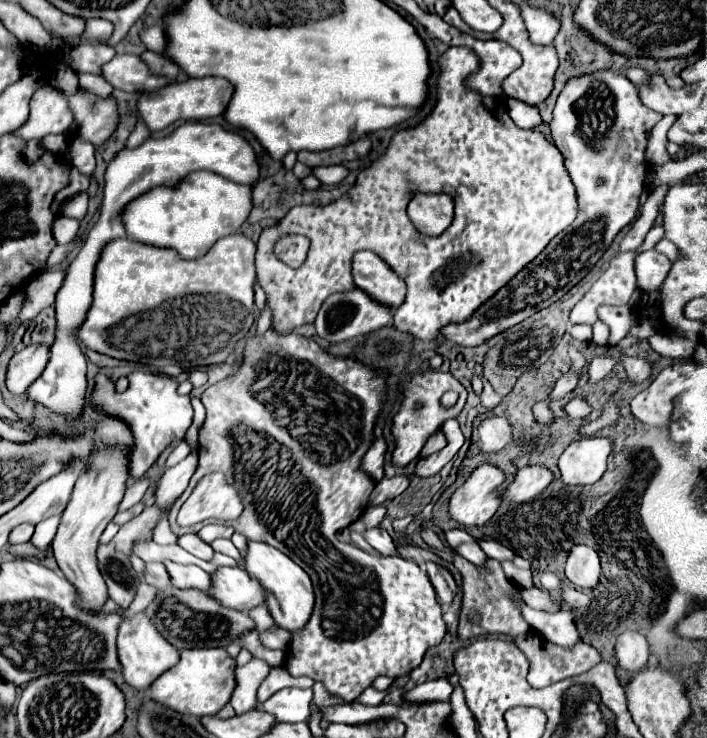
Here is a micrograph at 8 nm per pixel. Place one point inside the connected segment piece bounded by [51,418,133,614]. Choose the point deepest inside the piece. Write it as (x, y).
(94, 500)

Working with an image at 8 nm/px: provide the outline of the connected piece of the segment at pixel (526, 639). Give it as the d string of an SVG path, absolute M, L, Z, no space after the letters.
M527 630L525 634L521 636L515 636L513 642L517 644L517 648L527 656L529 660L529 674L527 674L527 680L533 688L543 688L543 686L549 686L553 682L559 682L563 678L569 678L569 676L577 676L591 669L594 666L594 662L601 660L601 654L591 646L591 644L585 644L585 642L577 642L575 646L571 648L563 648L563 646L557 646L553 642L549 642L545 636L541 636L539 632L533 632L533 630Z

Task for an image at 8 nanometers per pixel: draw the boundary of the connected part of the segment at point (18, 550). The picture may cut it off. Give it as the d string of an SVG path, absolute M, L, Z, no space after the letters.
M27 542L27 544L17 544L17 546L7 546L7 550L11 552L11 554L15 554L15 556L23 556L23 558L43 558L45 554L43 554L43 550L37 550L31 542Z

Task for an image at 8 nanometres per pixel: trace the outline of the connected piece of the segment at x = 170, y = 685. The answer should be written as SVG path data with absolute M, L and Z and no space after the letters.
M191 648L181 652L181 660L163 672L151 686L151 700L157 704L163 704L167 708L173 708L179 714L189 716L207 716L217 714L231 698L231 692L235 688L235 660L229 658L229 654L223 648Z

